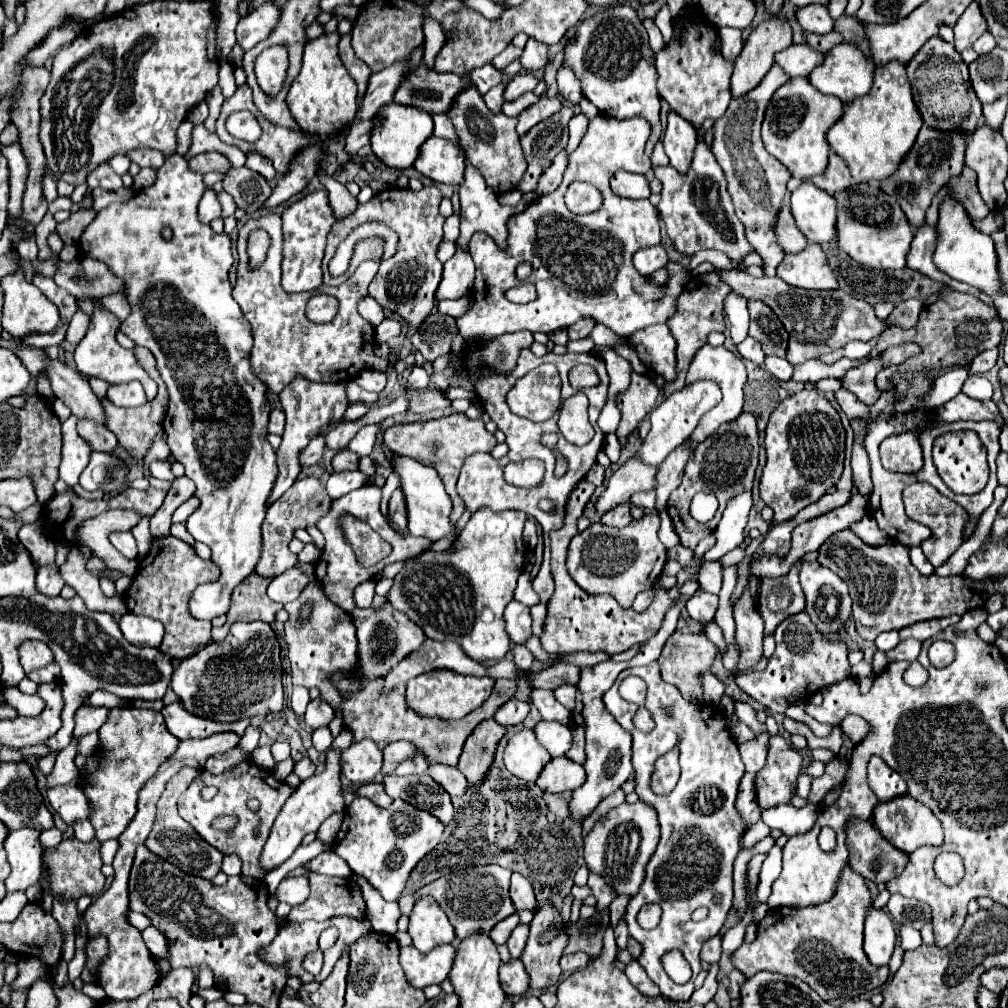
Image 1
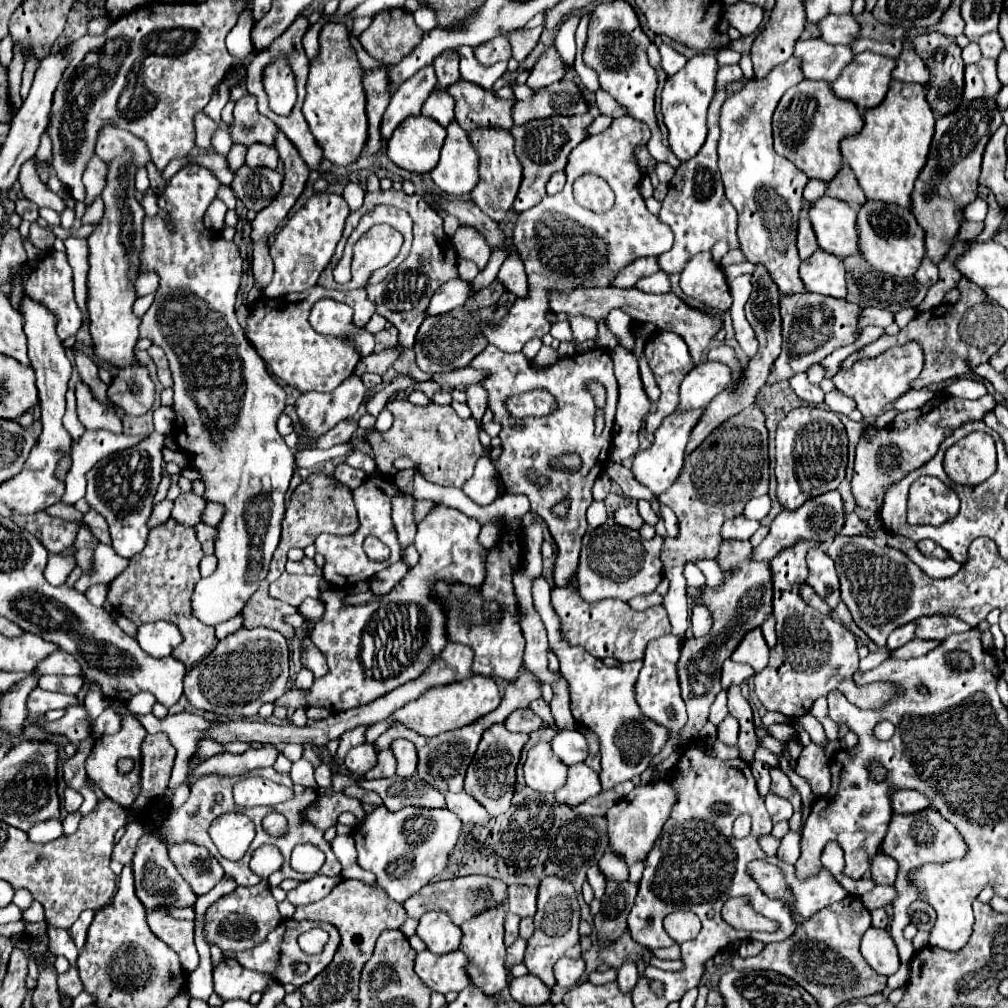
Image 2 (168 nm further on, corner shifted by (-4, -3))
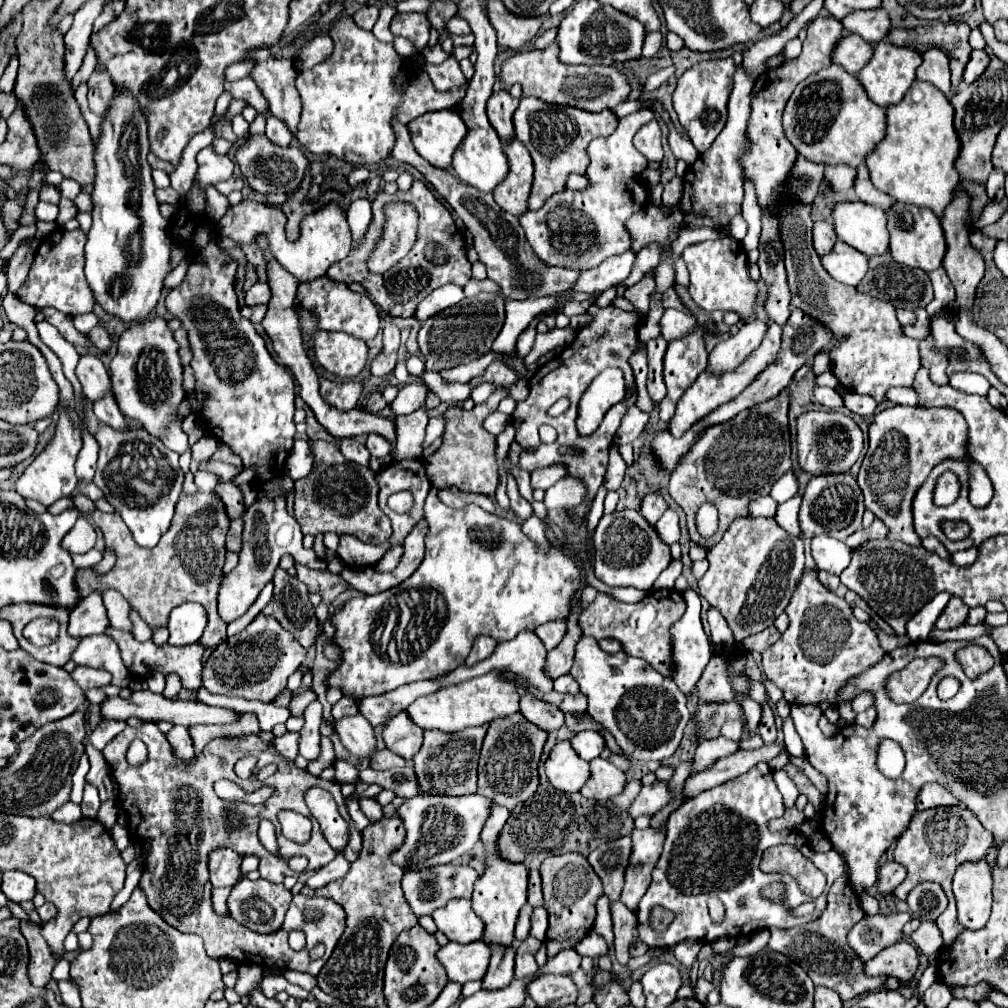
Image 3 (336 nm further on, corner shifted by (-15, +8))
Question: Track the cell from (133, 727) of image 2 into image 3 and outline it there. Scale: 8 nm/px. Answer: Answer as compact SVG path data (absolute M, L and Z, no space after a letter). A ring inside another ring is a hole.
M142 722L142 726L138 726L138 728L126 726L114 740L110 740L106 744L102 754L108 762L110 776L120 786L118 804L128 814L128 828L130 828L132 838L148 838L152 842L152 856L148 856L148 872L144 872L140 886L144 888L148 904L154 908L154 912L158 912L176 930L202 936L204 948L206 948L210 958L230 958L230 960L236 960L240 964L256 964L256 966L278 968L278 970L300 970L300 972L308 972L312 976L316 976L320 972L320 968L326 964L326 960L330 958L334 946L338 944L336 930L338 930L338 936L342 936L342 932L346 928L344 910L329 898L306 897L299 893L293 896L286 912L282 932L278 932L278 934L274 932L274 936L260 936L260 934L248 932L248 928L244 928L242 924L236 924L236 920L232 920L230 916L220 918L214 914L212 902L210 902L210 890L208 890L206 858L208 858L208 852L212 852L216 848L230 848L230 850L236 850L238 854L258 856L260 858L258 872L262 874L262 878L274 880L274 882L282 882L282 878L288 876L297 878L300 875L300 872L290 870L290 866L288 866L288 860L292 856L306 856L308 858L306 871L326 866L328 862L332 862L338 856L338 850L334 850L328 844L328 840L324 838L324 834L320 830L318 820L310 814L310 810L302 798L302 792L308 786L320 786L334 796L334 800L338 804L338 812L348 822L350 846L346 846L342 850L342 854L346 856L348 862L354 862L356 856L360 854L360 848L362 848L362 834L356 832L356 828L346 812L346 804L342 802L340 784L326 782L322 778L308 774L306 770L300 770L292 760L284 760L284 756L280 756L270 744L262 742L254 734L240 736L240 738L216 738L206 746L202 756L192 758L188 764L180 764L180 760L176 760L172 756L172 748L166 742L166 736L158 730L158 726L154 722ZM134 738L140 738L148 746L148 760L140 766L130 766L126 762L126 750ZM224 750L226 750L226 756L224 756ZM244 756L254 756L258 760L250 780L240 780L234 774L234 764ZM268 764L274 764L276 772L272 776L268 776L264 782L258 778L258 772ZM220 778L228 778L228 780L240 784L248 792L254 792L266 784L268 788L274 790L274 794L266 800L266 804L260 804L260 806L224 802L214 794L214 788L212 788L212 784ZM282 808L298 810L300 814L304 814L312 820L314 828L312 828L312 836L306 844L298 844L298 842L292 842L292 840L282 836L282 832L278 828L280 824L276 820L276 814ZM234 816L236 816L238 826L232 826ZM262 816L266 816L266 820L270 820L276 826L276 840L278 840L280 856L268 852L258 838L258 824L260 824ZM174 856L176 856L176 878L162 878L166 874L172 874L170 862ZM270 856L272 856L272 864L270 864ZM152 876L156 876L156 878L152 878ZM305 909L319 909L322 916L316 920L306 920L303 916ZM328 926L338 926L338 928L328 928ZM290 930L302 930L306 934L306 948L302 948L300 952L292 950L286 942L286 936ZM316 944L324 944L326 954L322 956L322 960L312 962L308 958L308 950L314 948Z

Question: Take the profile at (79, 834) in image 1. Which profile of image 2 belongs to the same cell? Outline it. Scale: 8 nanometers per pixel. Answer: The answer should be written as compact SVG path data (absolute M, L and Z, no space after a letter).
M69 787L65 791L65 809L67 809L67 813L73 813L75 809L79 809L81 803L83 803L83 795L79 791L75 791L75 789Z

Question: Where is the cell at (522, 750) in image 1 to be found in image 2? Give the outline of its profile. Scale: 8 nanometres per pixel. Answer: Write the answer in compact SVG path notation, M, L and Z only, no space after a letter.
M537 743L523 765L525 781L539 793L555 793L565 785L567 765L553 753L549 743Z

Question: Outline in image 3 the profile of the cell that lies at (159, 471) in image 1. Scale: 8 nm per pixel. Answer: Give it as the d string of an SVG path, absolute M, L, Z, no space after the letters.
M154 318L146 324L138 324L128 328L118 340L118 352L110 364L110 378L114 386L114 396L120 410L138 422L150 432L156 434L170 450L184 454L190 444L188 436L180 426L174 424L174 414L178 402L184 398L182 390L182 366L178 358L178 344L172 338L172 330L168 330L166 320Z

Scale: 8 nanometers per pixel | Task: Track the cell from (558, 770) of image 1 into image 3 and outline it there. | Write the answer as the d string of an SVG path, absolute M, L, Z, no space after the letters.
M600 756L590 762L590 778L586 780L584 788L580 794L584 798L594 798L594 800L608 800L616 794L622 792L626 782L626 776L622 770L618 770L614 764L608 760L602 760Z

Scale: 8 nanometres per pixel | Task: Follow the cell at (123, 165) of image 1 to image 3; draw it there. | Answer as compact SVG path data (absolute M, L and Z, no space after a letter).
M116 90L112 108L108 118L102 122L102 138L98 142L94 154L96 166L96 180L94 180L94 210L92 210L92 228L88 232L86 242L86 280L92 288L96 304L102 306L104 312L122 320L124 324L136 324L146 320L150 312L156 308L160 298L160 288L170 272L170 248L172 248L172 234L170 222L160 216L158 200L154 196L154 182L152 182L152 168L146 160L150 150L146 120L136 106L136 100L122 90Z

